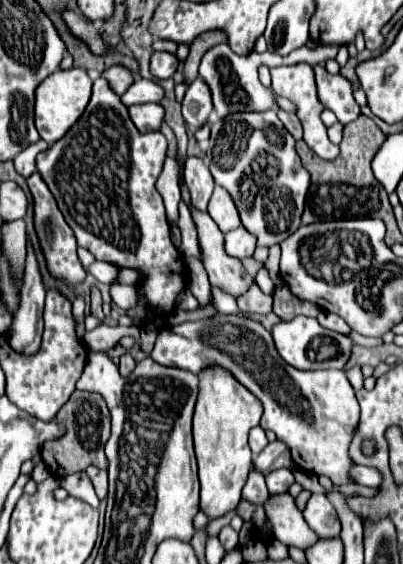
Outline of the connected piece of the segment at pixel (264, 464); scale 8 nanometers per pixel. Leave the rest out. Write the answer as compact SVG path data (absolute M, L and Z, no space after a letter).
M282 441L268 443L264 447L264 451L254 459L254 469L260 471L262 475L268 475L270 471L282 469L282 467L288 467L288 469L294 467L290 451L288 451L288 447Z

